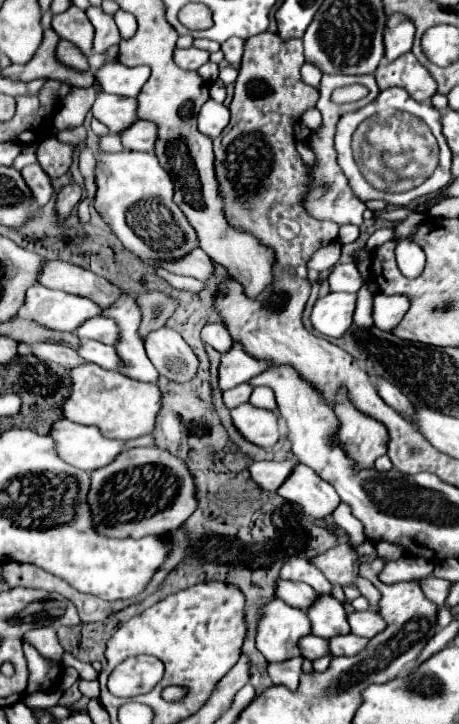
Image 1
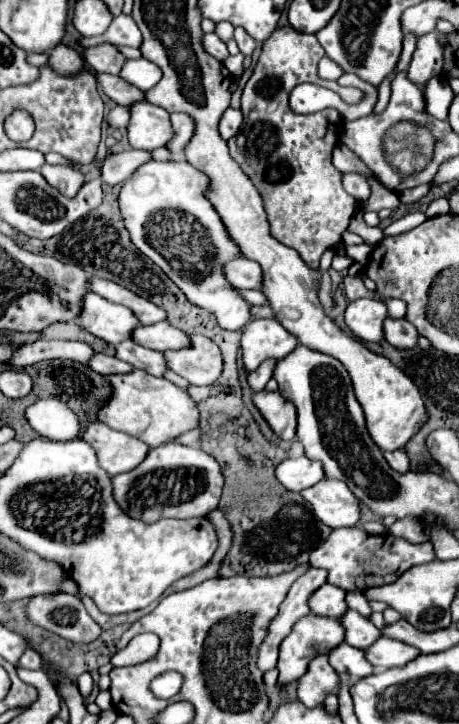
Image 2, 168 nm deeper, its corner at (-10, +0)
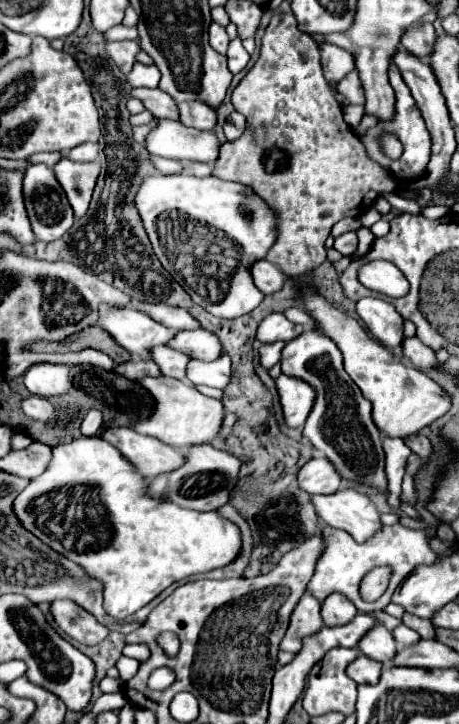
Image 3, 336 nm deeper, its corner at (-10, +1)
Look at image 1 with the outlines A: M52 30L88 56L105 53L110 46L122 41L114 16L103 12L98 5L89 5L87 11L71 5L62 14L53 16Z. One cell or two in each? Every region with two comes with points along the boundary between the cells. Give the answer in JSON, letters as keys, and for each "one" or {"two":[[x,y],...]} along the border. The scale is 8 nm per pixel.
{"A":{"two":[[86,11],[86,16],[94,30],[91,44],[92,52]]}}

